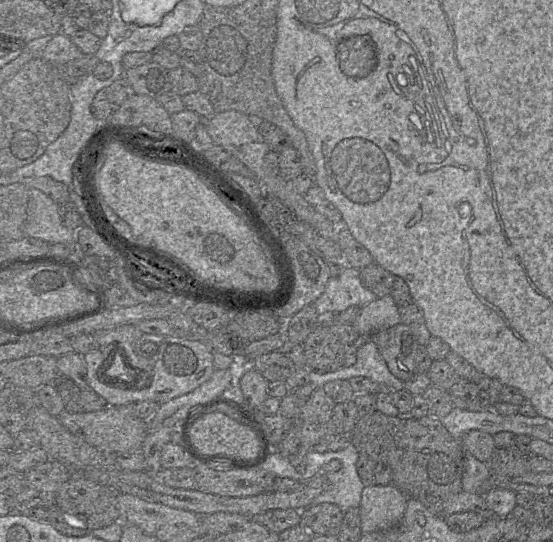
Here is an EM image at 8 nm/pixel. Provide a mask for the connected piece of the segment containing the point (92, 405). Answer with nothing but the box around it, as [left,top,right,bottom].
[52,374,109,413]

